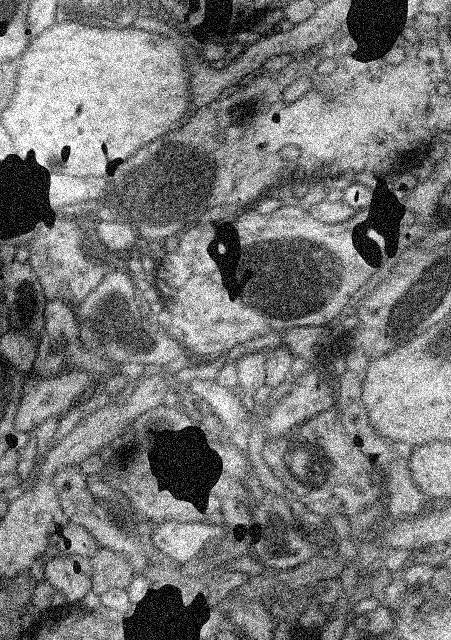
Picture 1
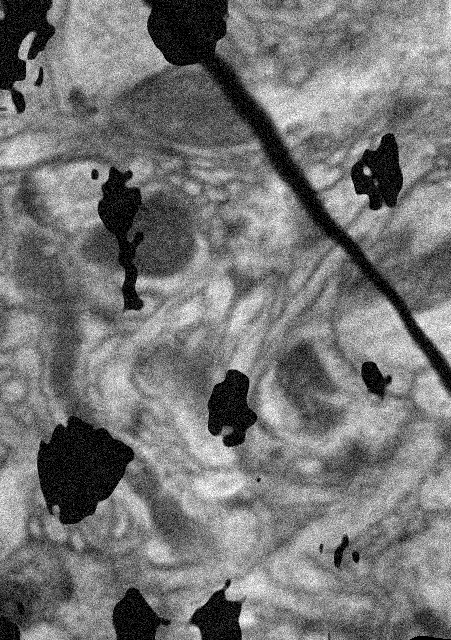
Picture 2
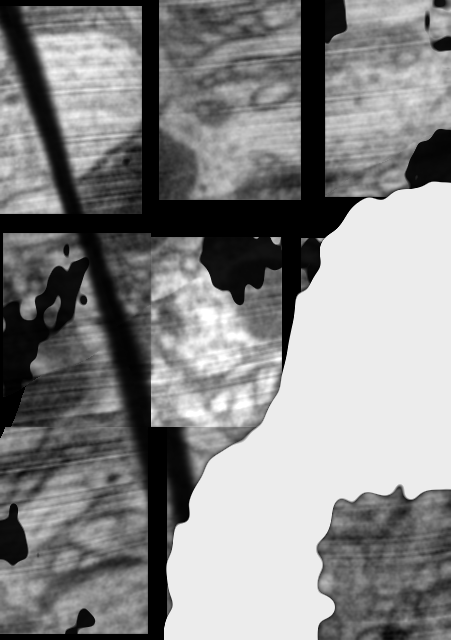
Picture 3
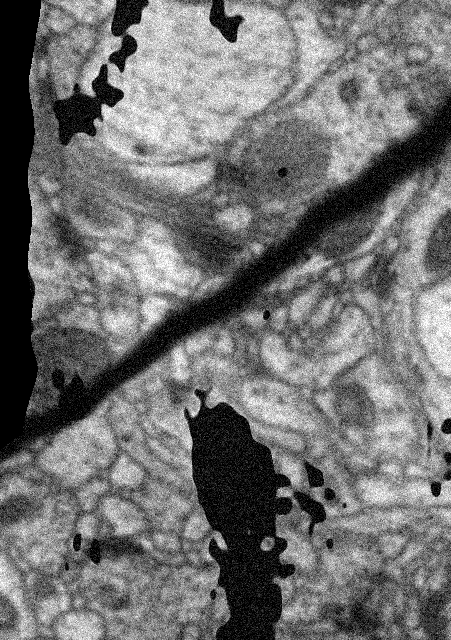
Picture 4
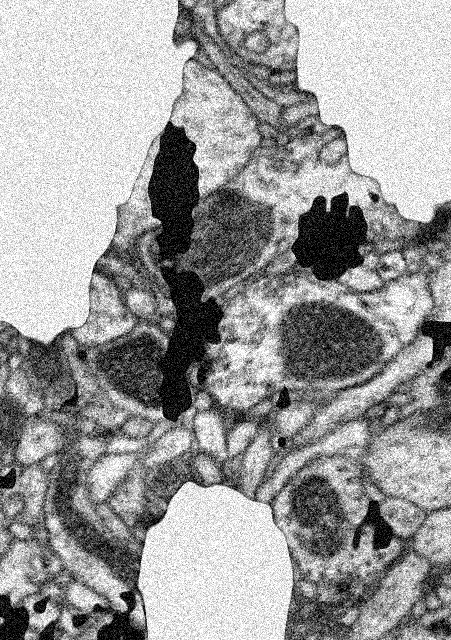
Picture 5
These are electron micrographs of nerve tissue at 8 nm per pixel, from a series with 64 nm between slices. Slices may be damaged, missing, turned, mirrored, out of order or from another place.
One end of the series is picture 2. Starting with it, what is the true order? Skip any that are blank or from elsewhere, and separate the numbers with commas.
2, 5, 3, 1, 4

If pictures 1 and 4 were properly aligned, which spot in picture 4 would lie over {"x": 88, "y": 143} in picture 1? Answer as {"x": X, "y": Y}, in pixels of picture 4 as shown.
{"x": 181, "y": 125}

